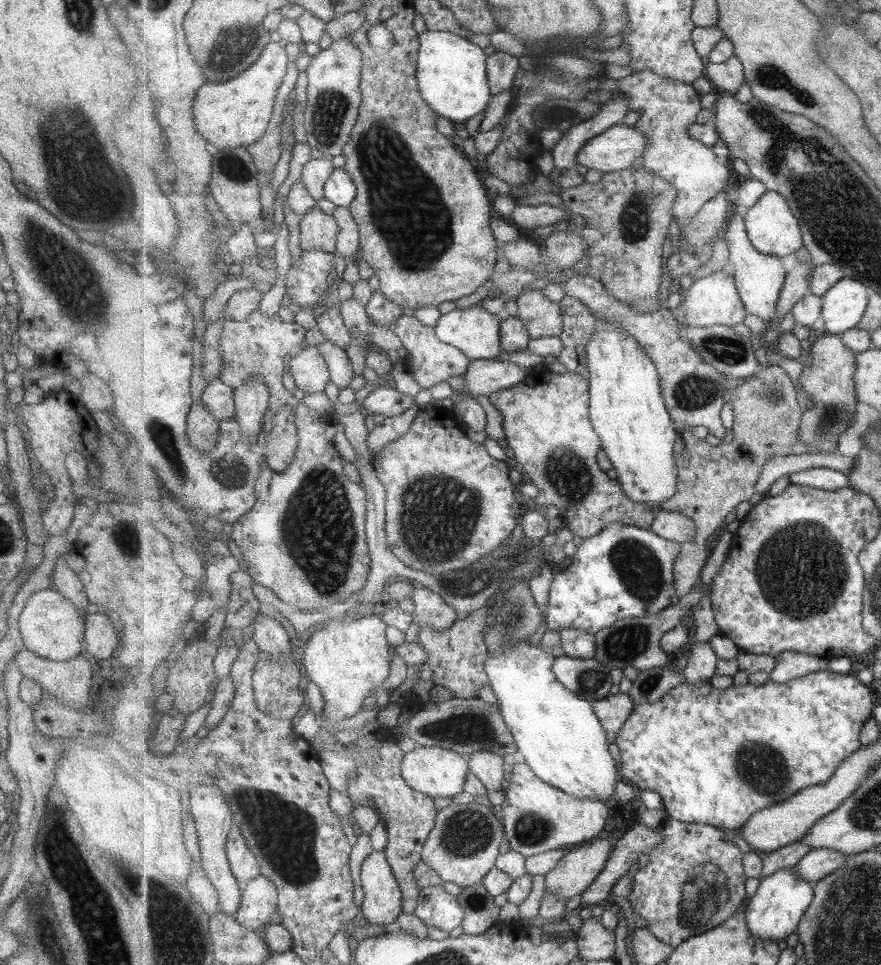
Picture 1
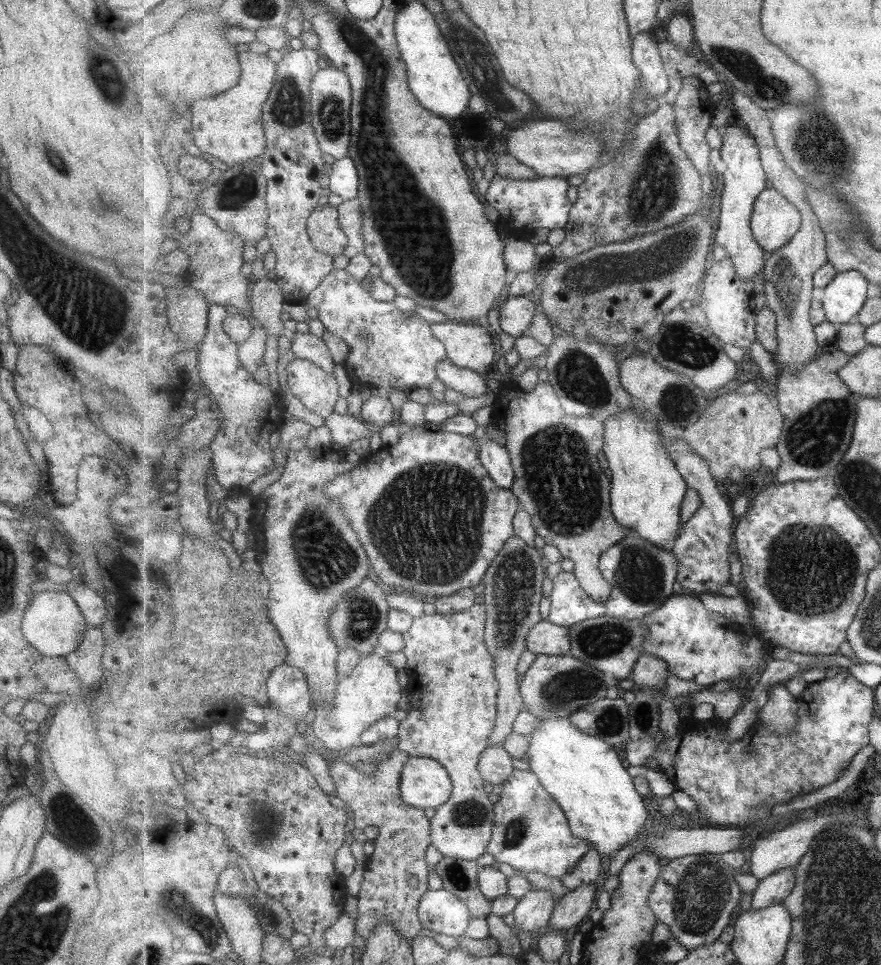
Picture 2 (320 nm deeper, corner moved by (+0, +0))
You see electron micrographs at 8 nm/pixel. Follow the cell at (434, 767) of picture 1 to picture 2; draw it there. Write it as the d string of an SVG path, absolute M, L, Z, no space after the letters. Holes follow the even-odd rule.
M408 758L401 775L400 791L407 804L421 810L436 810L449 802L454 784L450 772L438 760Z

